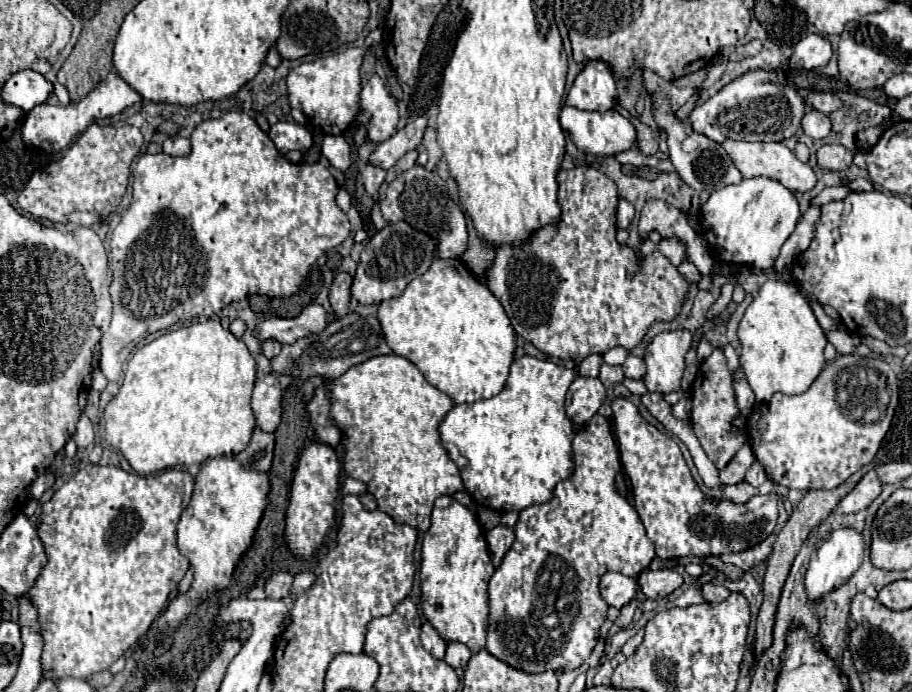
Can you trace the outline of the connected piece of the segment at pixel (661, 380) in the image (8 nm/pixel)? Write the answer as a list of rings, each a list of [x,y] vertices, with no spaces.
[[[687,330],[665,332],[651,340],[645,350],[647,374],[643,378],[649,392],[669,394],[681,388],[685,370],[685,354],[691,348],[691,334]]]

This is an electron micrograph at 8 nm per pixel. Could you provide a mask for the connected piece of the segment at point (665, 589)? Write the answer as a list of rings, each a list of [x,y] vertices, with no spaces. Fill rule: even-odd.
[[[645,570],[637,576],[637,582],[647,598],[659,600],[659,598],[667,598],[677,588],[681,588],[683,576],[677,574],[675,570],[657,570],[657,572]]]

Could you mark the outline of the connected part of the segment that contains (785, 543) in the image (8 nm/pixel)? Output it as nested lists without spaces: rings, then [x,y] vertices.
[[[855,473],[848,478],[843,484],[839,485],[839,488],[835,490],[809,490],[801,502],[797,504],[797,508],[793,508],[793,514],[789,516],[785,528],[779,532],[777,536],[777,542],[773,544],[773,552],[771,556],[767,558],[767,568],[765,568],[765,576],[763,576],[763,604],[761,604],[761,610],[759,610],[759,616],[757,616],[757,634],[755,634],[755,654],[761,654],[765,648],[769,648],[771,644],[771,634],[773,634],[773,618],[775,618],[775,610],[777,610],[777,602],[779,602],[779,596],[781,596],[781,588],[789,576],[789,570],[791,570],[791,564],[793,564],[793,558],[797,556],[801,544],[805,542],[805,538],[809,536],[809,532],[821,522],[825,520],[833,508],[839,504],[839,500],[848,494],[859,482],[860,473]]]

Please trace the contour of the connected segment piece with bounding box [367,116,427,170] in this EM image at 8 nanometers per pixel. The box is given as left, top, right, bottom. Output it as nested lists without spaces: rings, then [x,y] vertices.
[[[419,116],[411,120],[403,130],[393,134],[389,140],[381,142],[369,156],[369,164],[379,166],[383,170],[389,170],[391,166],[397,164],[399,158],[403,158],[409,150],[415,150],[421,144],[423,132],[425,132],[427,116]]]

